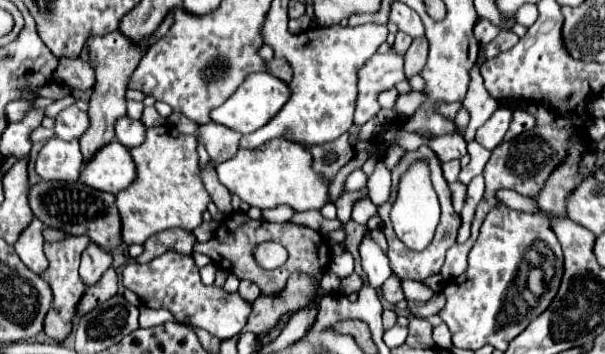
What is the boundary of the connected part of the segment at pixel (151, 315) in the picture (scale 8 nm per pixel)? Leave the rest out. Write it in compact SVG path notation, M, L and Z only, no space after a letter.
M138 306L140 308L140 326L148 328L148 326L156 326L162 324L166 320L174 320L172 314L168 314L168 310L152 310L148 306Z

